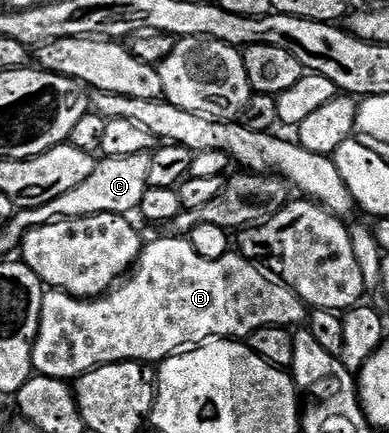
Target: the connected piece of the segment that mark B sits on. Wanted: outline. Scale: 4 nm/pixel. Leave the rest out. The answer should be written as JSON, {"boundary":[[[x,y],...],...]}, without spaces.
{"boundary":[[[169,235],[153,244],[145,243],[131,275],[103,298],[81,298],[71,296],[69,292],[45,291],[40,329],[32,347],[32,366],[39,375],[72,382],[103,364],[123,360],[159,362],[208,340],[247,338],[259,328],[288,328],[292,324],[305,323],[305,303],[271,271],[263,272],[257,261],[247,260],[239,254],[229,254],[217,260],[202,258],[202,254],[194,250],[191,239]]]}

